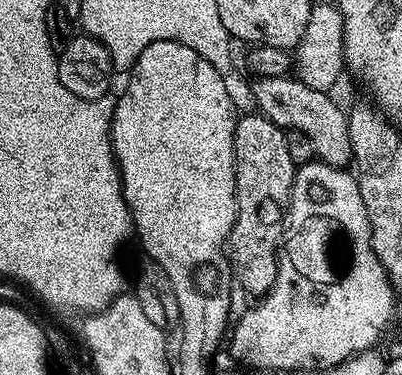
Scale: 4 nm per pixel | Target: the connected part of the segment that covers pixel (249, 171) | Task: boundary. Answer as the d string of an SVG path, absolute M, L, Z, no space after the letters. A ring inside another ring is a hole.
M260 112L252 114L241 114L237 119L237 127L235 128L235 136L233 137L233 167L235 168L235 184L237 185L237 219L231 228L229 238L225 241L225 256L229 260L229 272L234 283L237 282L249 294L257 294L256 296L265 295L268 290L275 284L275 276L277 275L277 256L281 249L281 244L287 229L287 211L289 209L289 197L293 195L293 175L295 167L291 160L290 154L287 152L287 140L285 139L286 131L277 126Z

